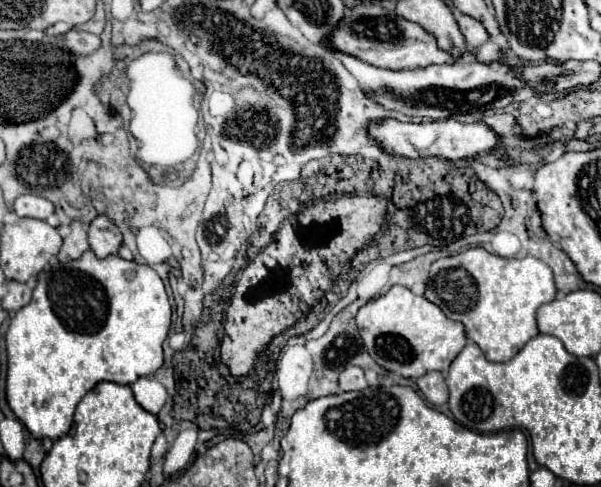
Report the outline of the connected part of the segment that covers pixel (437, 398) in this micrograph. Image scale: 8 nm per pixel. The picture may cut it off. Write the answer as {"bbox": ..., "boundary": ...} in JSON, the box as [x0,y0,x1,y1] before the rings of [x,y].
{"bbox":[417,372,449,406],"boundary":[[[429,372],[417,380],[419,390],[433,406],[443,406],[449,400],[449,390],[441,372]]]}

